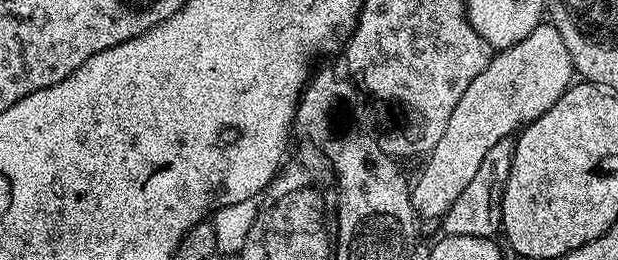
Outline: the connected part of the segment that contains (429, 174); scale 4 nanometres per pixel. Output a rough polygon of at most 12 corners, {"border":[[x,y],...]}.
{"border":[[557,28],[492,53],[411,203],[442,223],[485,152],[549,112],[575,68]]}

